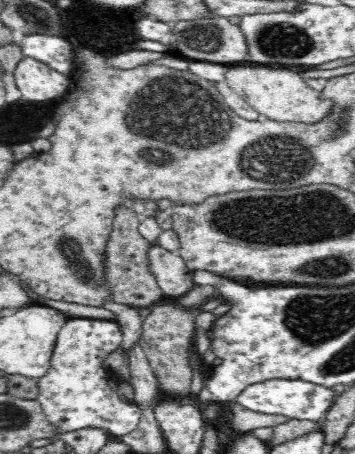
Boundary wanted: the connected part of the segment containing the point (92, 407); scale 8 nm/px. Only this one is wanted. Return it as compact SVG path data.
M69 318L58 332L49 370L38 379L38 396L55 437L81 428L100 428L110 437L129 434L138 426L141 410L135 404L119 399L120 379L105 372L103 360L122 341L121 327L109 319Z

